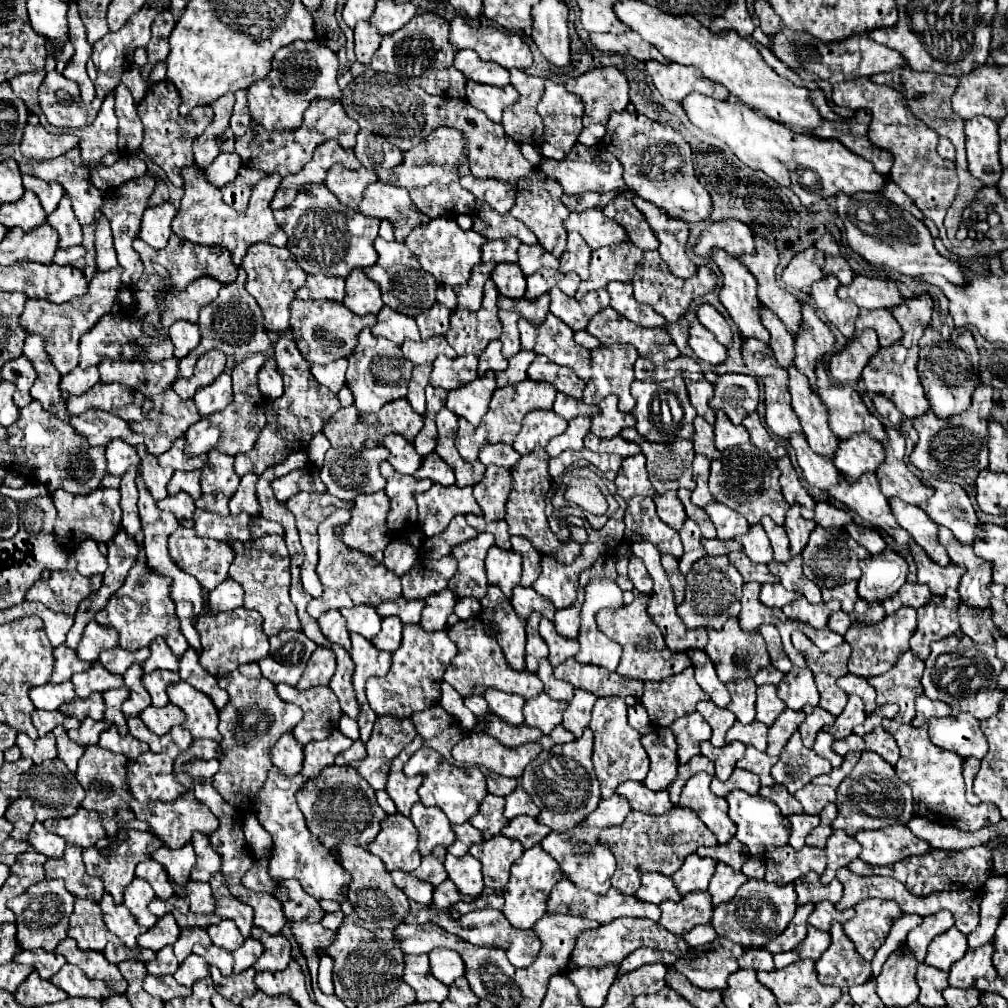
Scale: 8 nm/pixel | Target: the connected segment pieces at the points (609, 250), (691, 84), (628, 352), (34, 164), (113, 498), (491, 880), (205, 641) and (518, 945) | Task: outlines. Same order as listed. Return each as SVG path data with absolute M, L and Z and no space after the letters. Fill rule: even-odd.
M621 242L613 246L603 246L591 254L591 276L587 282L581 282L575 298L581 300L587 292L605 288L609 282L631 282L635 268L643 258L643 250L631 242Z
M657 60L643 62L647 72L653 78L655 88L661 92L665 100L681 102L689 92L701 92L719 100L727 100L729 92L719 84L719 92L715 92L715 84L703 76L695 66L677 66L677 64L661 64Z
M629 344L599 346L591 350L593 376L583 390L585 404L599 404L605 396L615 394L619 398L619 410L631 412L635 398L629 392L633 378L633 364L639 358L637 350Z
M65 156L53 160L17 158L17 164L21 174L31 174L45 182L59 182L65 194L73 200L73 210L79 222L83 226L95 222L95 212L103 206L103 192L87 182L87 170L83 166L75 166Z
M97 488L89 494L71 494L67 490L55 490L51 494L55 506L57 506L57 522L55 530L61 538L61 542L73 550L73 546L83 538L95 538L97 542L109 542L119 526L121 526L121 508L119 508L119 490L107 490Z
M501 834L469 848L469 854L483 864L485 888L503 890L509 880L513 862L523 854L521 842L513 842Z
M201 586L201 596L203 596L203 612L197 616L197 632L201 636L201 654L199 654L199 664L215 678L223 678L237 666L249 664L249 662L259 662L269 654L269 640L261 628L261 616L253 610L247 608L235 608L227 612L211 612L209 606L209 590Z
M423 906L421 910L413 910L411 912L411 918L409 922L417 922L417 924L437 924L443 930L451 932L451 934L457 934L459 938L475 944L475 946L493 946L493 948L503 948L507 952L507 958L513 966L517 968L525 968L529 964L535 962L539 950L541 950L541 940L539 936L533 932L533 930L517 930L513 926L509 926L509 922L505 920L505 916L499 912L499 910L493 910L493 908L485 908L485 910L473 910L469 914L463 914L457 922L453 922L449 918L447 912L441 912L433 906Z

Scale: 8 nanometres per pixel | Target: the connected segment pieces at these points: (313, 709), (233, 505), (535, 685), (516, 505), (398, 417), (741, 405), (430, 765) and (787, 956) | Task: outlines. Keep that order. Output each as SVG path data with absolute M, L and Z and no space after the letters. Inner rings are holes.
M277 684L275 690L285 702L297 704L305 712L305 718L293 730L293 738L299 744L325 740L337 728L341 706L329 686L315 686L305 692L297 692L289 684Z
M245 474L241 478L241 484L235 492L235 496L229 500L229 510L231 516L237 516L241 512L247 512L251 516L259 516L261 506L255 494L255 484L257 484L257 474Z
M473 616L469 620L461 620L455 626L449 626L447 632L449 632L451 640L457 644L459 652L451 660L443 678L463 698L473 696L473 694L485 694L485 690L489 690L489 688L501 690L501 692L507 692L507 694L519 694L525 700L535 698L543 692L541 680L535 674L529 674L527 670L525 670L525 674L517 674L515 670L509 670L509 666L505 666L505 658L501 654L501 648L497 646L497 640L485 634L485 626L483 626L483 620L479 616Z
M537 446L533 454L521 456L517 466L513 466L511 470L513 488L507 500L505 520L509 524L509 534L525 536L539 550L541 556L553 556L557 562L571 564L581 554L581 546L573 540L559 540L557 534L549 528L549 522L545 516L545 498L551 492L551 476L549 476L547 466L549 466L549 456L541 446Z
M405 398L393 400L389 404L383 406L383 412L379 412L379 416L375 414L363 414L359 412L355 406L349 408L339 408L337 414L333 414L333 418L325 424L323 434L329 438L333 448L353 448L353 450L369 450L369 448L377 448L381 446L383 438L389 434L401 434L403 438L407 438L409 442L415 440L417 432L421 430L423 422L421 422L421 414L417 414L409 402Z
M721 374L715 382L715 396L709 402L713 410L725 410L733 424L741 424L743 418L757 410L759 386L753 376L747 374Z
M423 748L417 752L417 762L421 766L421 772L425 774L425 780L419 788L419 796L421 802L425 806L437 806L441 808L451 824L461 824L467 822L479 808L479 804L483 802L483 798L487 796L487 786L485 786L485 776L481 774L479 768L463 768L463 766L453 766L449 762L445 762L445 758L441 758L435 750Z
M809 926L807 938L801 942L801 946L797 946L789 952L781 952L781 954L773 956L775 958L775 968L785 968L791 962L797 962L797 960L803 960L803 958L819 960L823 956L823 952L829 948L829 944L831 944L829 932L815 930L813 926Z

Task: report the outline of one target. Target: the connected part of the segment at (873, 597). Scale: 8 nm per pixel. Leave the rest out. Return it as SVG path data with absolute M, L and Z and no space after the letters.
M885 548L877 556L861 562L863 576L859 578L859 596L869 604L879 604L907 582L907 562L901 554Z

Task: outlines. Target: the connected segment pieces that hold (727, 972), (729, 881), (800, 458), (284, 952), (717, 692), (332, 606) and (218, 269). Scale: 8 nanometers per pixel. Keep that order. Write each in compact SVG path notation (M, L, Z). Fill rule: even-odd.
M717 936L703 948L690 949L689 954L681 956L675 970L703 990L725 990L727 978L739 970L738 959L744 951L740 944Z
M717 862L717 870L709 882L707 892L711 894L711 902L713 906L719 906L723 902L729 902L735 898L735 892L739 890L741 884L745 884L747 878L743 872L737 872L729 866L725 866L723 862Z
M791 434L789 444L793 446L793 450L797 454L797 462L799 462L799 468L803 470L803 478L807 480L807 484L811 484L823 492L827 492L831 486L839 484L841 472L835 468L833 460L821 458L819 454L809 450L803 434Z
M253 928L251 930L251 938L257 938L265 952L261 954L261 958L253 964L253 968L257 972L279 972L285 970L289 966L291 958L291 946L289 940L283 934L267 934L261 928Z
M689 650L689 658L693 662L693 668L695 668L695 680L697 684L711 696L711 700L725 708L731 700L725 684L717 678L717 672L709 660L709 656L703 652L703 650Z
M337 510L319 526L319 564L317 574L323 584L323 594L313 598L307 606L307 614L313 618L321 618L327 610L341 610L341 608L355 608L355 606L377 606L385 600L395 600L401 596L401 582L399 578L389 572L381 562L373 560L371 556L349 550L349 546L335 540L335 526L345 524L351 518L349 510Z
M171 236L163 250L153 250L145 242L141 242L139 238L133 242L133 248L139 252L141 262L145 264L145 274L147 276L155 274L153 264L163 266L167 270L167 282L175 290L185 290L193 280L197 280L201 276L213 276L221 284L229 284L229 282L233 282L237 278L237 266L231 262L231 254L223 246L201 246L201 244L189 242L189 240L181 238L181 236Z

